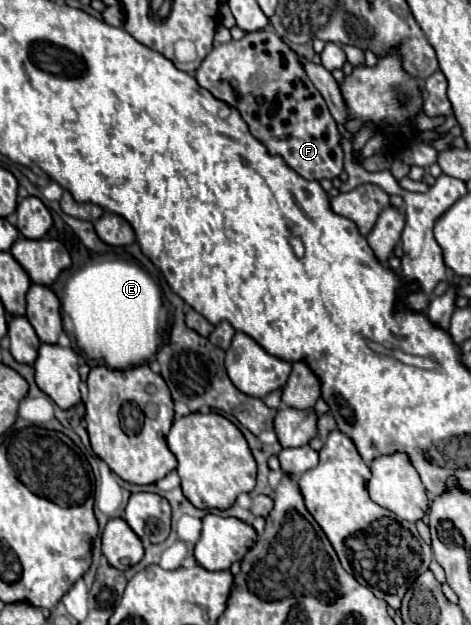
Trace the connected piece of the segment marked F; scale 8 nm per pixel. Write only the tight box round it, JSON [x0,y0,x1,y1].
[196,31,342,179]

